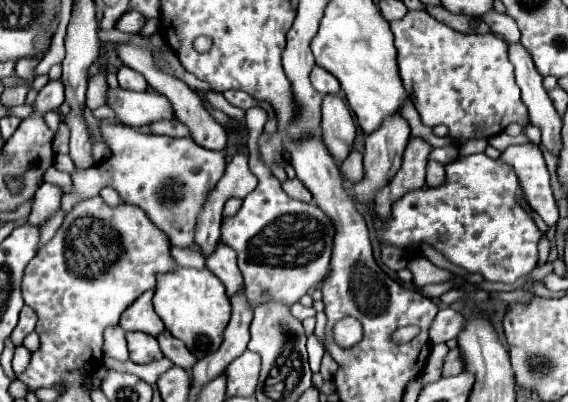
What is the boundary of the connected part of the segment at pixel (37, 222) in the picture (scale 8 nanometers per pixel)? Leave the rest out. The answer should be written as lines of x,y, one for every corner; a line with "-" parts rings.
43,182
39,186
39,190
35,192
27,224
41,228
43,222
47,222
55,212
61,210
61,196
63,196
63,192
59,190
59,186

